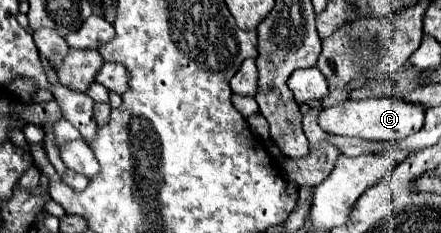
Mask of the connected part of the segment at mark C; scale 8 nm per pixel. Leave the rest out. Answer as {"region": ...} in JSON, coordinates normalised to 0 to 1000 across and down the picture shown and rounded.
{"region":[[[896,416],[814,425],[814,433],[791,425],[787,442],[728,468],[719,511],[723,541],[746,575],[814,588],[837,605],[887,605],[887,614],[946,571],[959,545],[959,519],[964,519],[964,468],[955,451],[937,451]]]}

